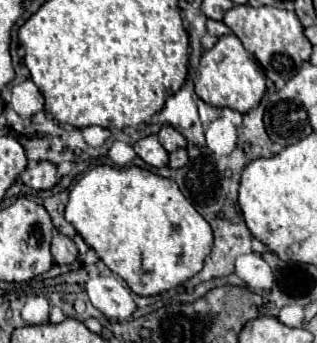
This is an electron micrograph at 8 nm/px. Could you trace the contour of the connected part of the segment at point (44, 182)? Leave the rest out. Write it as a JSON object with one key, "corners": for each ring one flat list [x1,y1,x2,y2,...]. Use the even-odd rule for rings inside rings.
{"corners":[[40,161,36,165,30,165,22,175,20,179,24,181,24,185,36,189,36,191,46,191,46,189,52,189,58,181,60,181,60,175,56,171,56,165,54,163,48,163,48,161]]}

